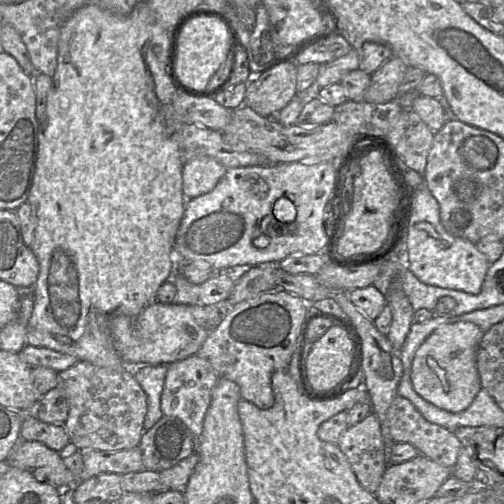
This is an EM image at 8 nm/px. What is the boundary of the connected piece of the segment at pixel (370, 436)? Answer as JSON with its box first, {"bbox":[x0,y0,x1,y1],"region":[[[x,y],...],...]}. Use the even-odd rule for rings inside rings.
{"bbox":[337,412,387,494],"region":[[[371,412],[365,419],[348,426],[337,446],[346,456],[359,484],[374,494],[387,467],[387,447],[377,416]]]}

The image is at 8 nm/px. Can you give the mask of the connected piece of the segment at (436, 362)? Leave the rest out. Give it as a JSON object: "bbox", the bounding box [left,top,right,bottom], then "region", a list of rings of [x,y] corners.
{"bbox":[410,321,483,413],"region":[[[462,321],[434,330],[417,349],[412,362],[410,376],[414,390],[441,409],[452,413],[466,410],[482,388],[476,354],[483,334],[478,325]]]}

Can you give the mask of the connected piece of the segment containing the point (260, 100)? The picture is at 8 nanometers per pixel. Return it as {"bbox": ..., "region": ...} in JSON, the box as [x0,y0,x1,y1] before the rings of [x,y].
{"bbox":[245,62,298,117],"region":[[[285,62],[255,75],[246,89],[245,105],[264,117],[275,117],[298,95],[297,67]]]}

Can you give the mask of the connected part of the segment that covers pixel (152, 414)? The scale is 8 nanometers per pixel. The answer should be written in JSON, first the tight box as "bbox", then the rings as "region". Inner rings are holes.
{"bbox":[123,362,168,431],"region":[[[123,362],[123,368],[133,374],[147,395],[148,409],[143,429],[148,431],[163,416],[161,396],[168,365],[148,365],[145,363]]]}

